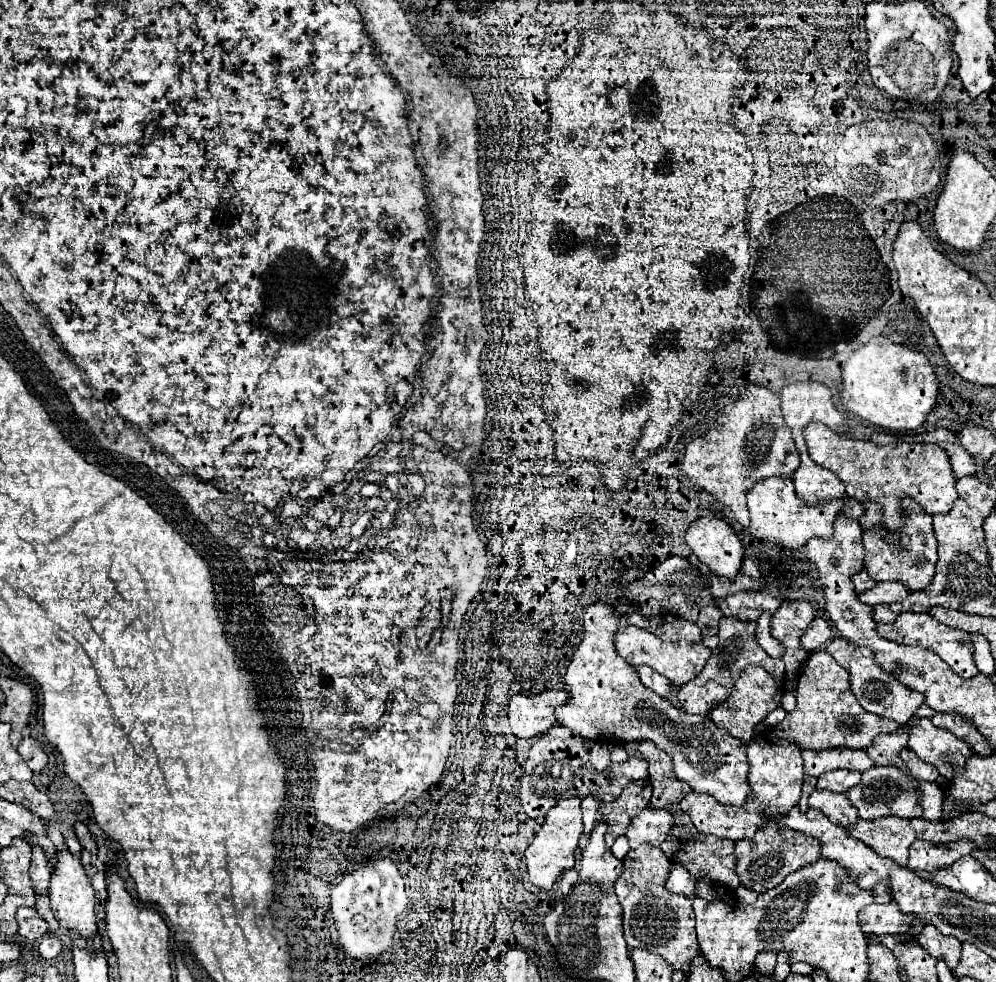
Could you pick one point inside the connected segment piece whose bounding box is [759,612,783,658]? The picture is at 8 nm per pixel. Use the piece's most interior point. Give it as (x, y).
(770, 645)

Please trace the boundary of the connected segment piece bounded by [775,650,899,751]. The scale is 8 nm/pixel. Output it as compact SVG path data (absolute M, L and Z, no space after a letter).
M825 650L815 652L811 660L807 660L807 668L803 670L803 676L799 676L795 698L795 710L789 712L775 730L779 738L797 743L801 750L822 751L839 747L865 750L877 736L893 734L899 728L895 720L863 710L849 688L849 672L841 668Z

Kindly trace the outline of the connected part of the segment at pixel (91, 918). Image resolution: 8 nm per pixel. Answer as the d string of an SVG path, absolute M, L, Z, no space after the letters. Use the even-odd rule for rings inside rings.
M59 850L55 870L51 874L51 884L49 884L49 898L51 898L51 910L57 922L65 928L77 930L83 938L95 940L97 934L97 898L95 890L87 880L87 874L81 866L81 860L75 858L69 850Z

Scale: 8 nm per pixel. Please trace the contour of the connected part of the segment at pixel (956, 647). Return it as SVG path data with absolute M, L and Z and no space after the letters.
M913 612L899 614L897 620L891 626L889 624L877 624L877 632L883 638L887 638L891 642L897 642L897 644L909 644L909 646L921 646L921 648L933 650L935 654L941 656L941 660L945 660L951 666L953 672L957 672L963 678L973 678L979 672L975 668L975 660L973 660L975 650L973 650L973 642L971 642L969 632L949 628L949 626L941 624L939 620L935 620L929 612L923 612L923 614L913 614Z

